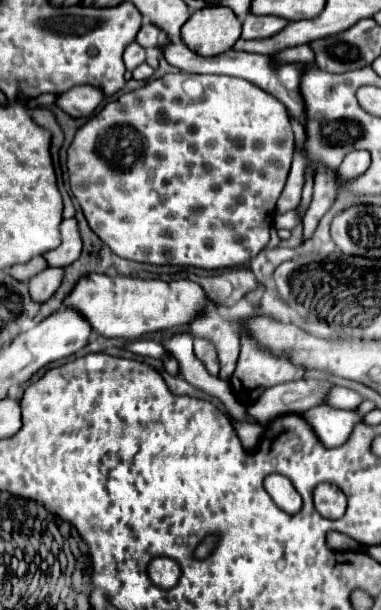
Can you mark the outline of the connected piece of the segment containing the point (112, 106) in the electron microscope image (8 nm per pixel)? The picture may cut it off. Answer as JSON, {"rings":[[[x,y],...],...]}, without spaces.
{"rings":[[[168,74],[158,78],[140,90],[122,94],[120,98],[108,102],[98,114],[94,114],[74,136],[68,148],[68,174],[70,174],[70,190],[76,196],[90,228],[102,242],[106,242],[114,254],[134,260],[134,262],[148,262],[148,264],[178,264],[178,266],[196,266],[196,268],[232,268],[238,264],[246,264],[252,256],[256,256],[270,240],[270,226],[274,218],[276,200],[286,184],[292,152],[294,152],[294,134],[290,126],[288,112],[280,100],[274,100],[266,90],[250,84],[248,80],[238,80],[230,76],[196,76],[202,84],[204,92],[198,100],[188,98],[182,88],[184,74]]]}

